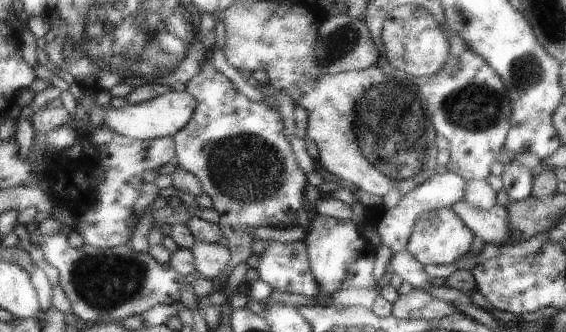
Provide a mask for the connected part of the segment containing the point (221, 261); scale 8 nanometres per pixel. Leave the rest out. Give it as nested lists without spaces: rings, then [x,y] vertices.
[[[195,240],[191,252],[196,272],[210,280],[215,280],[227,268],[227,264],[232,258],[229,248],[217,243],[202,242],[201,240]]]

